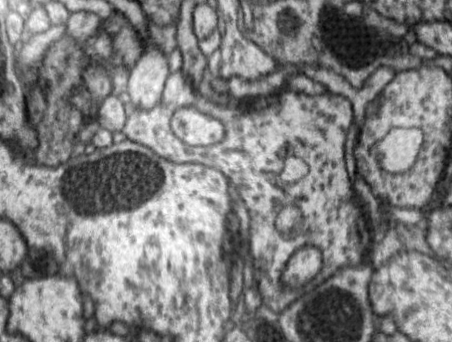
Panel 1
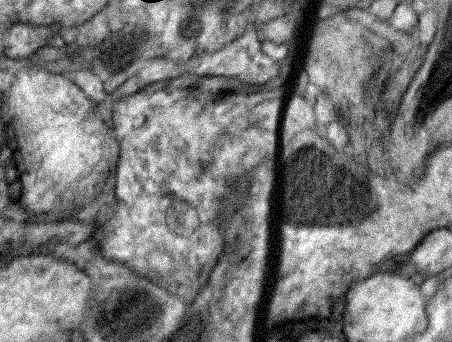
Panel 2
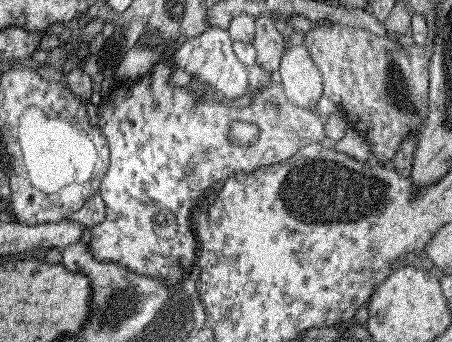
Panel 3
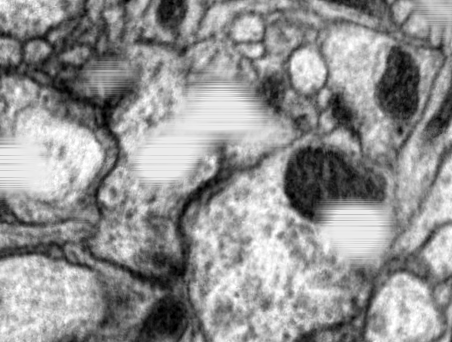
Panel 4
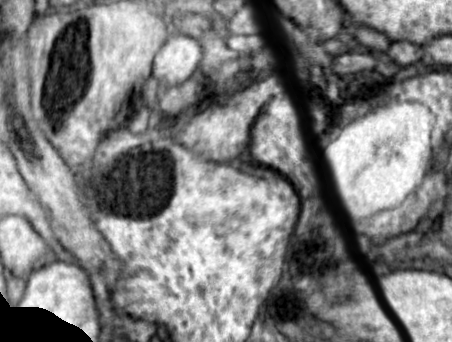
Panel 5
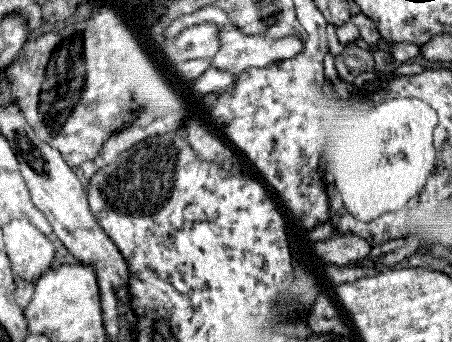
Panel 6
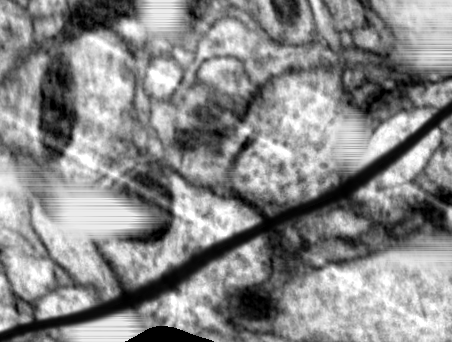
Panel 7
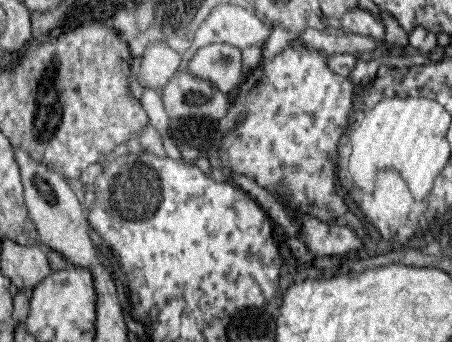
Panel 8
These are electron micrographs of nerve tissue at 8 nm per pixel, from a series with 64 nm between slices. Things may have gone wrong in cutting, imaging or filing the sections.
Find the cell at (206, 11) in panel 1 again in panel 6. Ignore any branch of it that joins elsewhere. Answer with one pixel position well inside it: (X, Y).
(198, 41)

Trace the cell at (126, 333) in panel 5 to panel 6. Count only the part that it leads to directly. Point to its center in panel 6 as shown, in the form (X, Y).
(146, 329)

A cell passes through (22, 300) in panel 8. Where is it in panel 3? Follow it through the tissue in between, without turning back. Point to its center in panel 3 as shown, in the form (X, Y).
(449, 285)

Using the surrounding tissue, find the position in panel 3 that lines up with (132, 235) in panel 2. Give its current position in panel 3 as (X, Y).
(119, 238)

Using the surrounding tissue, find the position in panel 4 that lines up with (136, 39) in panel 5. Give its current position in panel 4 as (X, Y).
(346, 58)

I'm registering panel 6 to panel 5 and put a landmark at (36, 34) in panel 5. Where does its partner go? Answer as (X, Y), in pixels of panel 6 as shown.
(30, 52)

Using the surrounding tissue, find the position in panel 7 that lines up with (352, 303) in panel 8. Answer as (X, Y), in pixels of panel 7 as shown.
(347, 292)

